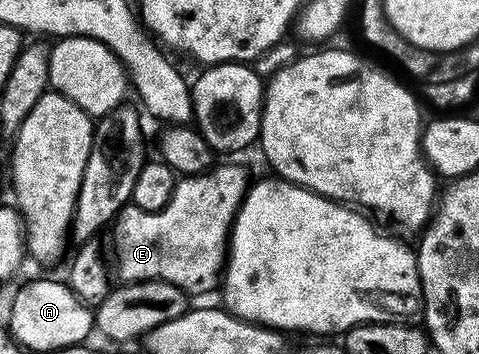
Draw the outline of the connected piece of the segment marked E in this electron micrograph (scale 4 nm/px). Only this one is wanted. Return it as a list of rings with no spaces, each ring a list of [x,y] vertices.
[[[220,162],[200,175],[185,175],[177,179],[174,194],[162,210],[143,212],[135,206],[123,208],[111,229],[112,244],[116,247],[114,272],[124,272],[124,279],[137,276],[139,280],[165,280],[178,286],[185,294],[212,292],[215,288],[217,291],[226,263],[232,224],[249,187],[250,179],[238,165]]]

